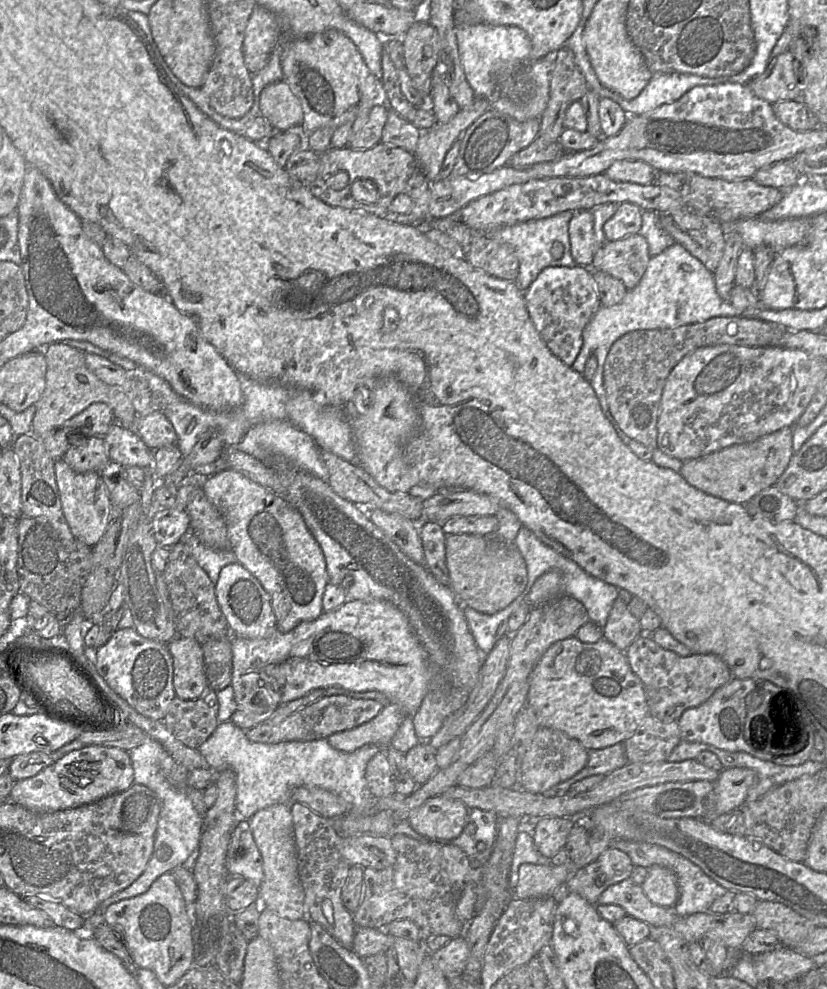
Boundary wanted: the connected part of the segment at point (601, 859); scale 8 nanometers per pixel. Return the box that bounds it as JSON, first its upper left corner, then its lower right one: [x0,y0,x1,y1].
[566,847,633,905]

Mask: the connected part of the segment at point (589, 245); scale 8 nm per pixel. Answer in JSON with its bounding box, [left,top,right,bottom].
[569,211,595,267]

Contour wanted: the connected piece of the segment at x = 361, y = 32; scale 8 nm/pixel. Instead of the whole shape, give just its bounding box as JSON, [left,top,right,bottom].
[342,21,384,80]

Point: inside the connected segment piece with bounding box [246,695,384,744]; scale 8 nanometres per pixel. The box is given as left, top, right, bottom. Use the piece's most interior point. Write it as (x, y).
(330, 714)

